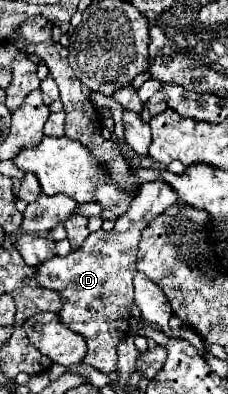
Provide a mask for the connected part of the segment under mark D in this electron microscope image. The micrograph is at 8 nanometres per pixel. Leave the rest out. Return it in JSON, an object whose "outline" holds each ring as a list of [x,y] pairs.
{"outline":[[[157,179],[151,183],[143,183],[139,189],[139,195],[131,201],[131,207],[125,215],[121,215],[115,221],[113,231],[95,231],[87,237],[87,241],[77,249],[71,251],[67,257],[53,257],[45,263],[41,263],[41,267],[37,269],[37,281],[43,287],[55,289],[63,295],[65,305],[59,311],[61,321],[73,329],[75,333],[83,335],[87,341],[87,355],[85,355],[85,363],[93,365],[95,369],[99,369],[101,373],[111,373],[117,367],[117,345],[121,339],[125,339],[125,335],[129,335],[129,325],[131,325],[131,309],[133,309],[133,277],[135,277],[135,255],[137,255],[137,245],[139,245],[139,235],[141,231],[147,227],[147,223],[157,217],[159,211],[171,207],[177,201],[177,191],[173,191],[173,187],[169,187],[165,181]]]}

